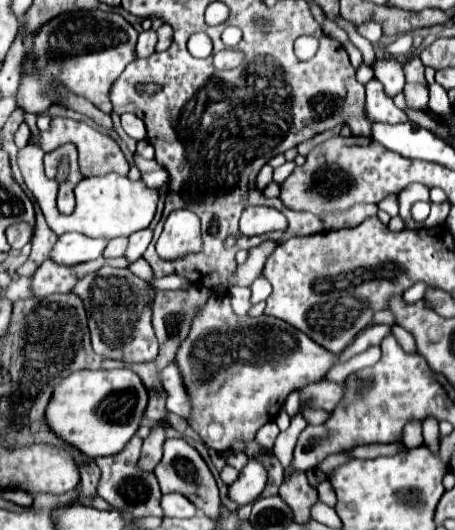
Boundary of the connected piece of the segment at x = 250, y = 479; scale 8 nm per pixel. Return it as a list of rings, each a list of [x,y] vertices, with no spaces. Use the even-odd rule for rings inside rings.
[[[249,461],[247,467],[239,473],[237,481],[229,485],[229,499],[237,505],[247,505],[255,501],[267,483],[267,471],[259,461]]]

